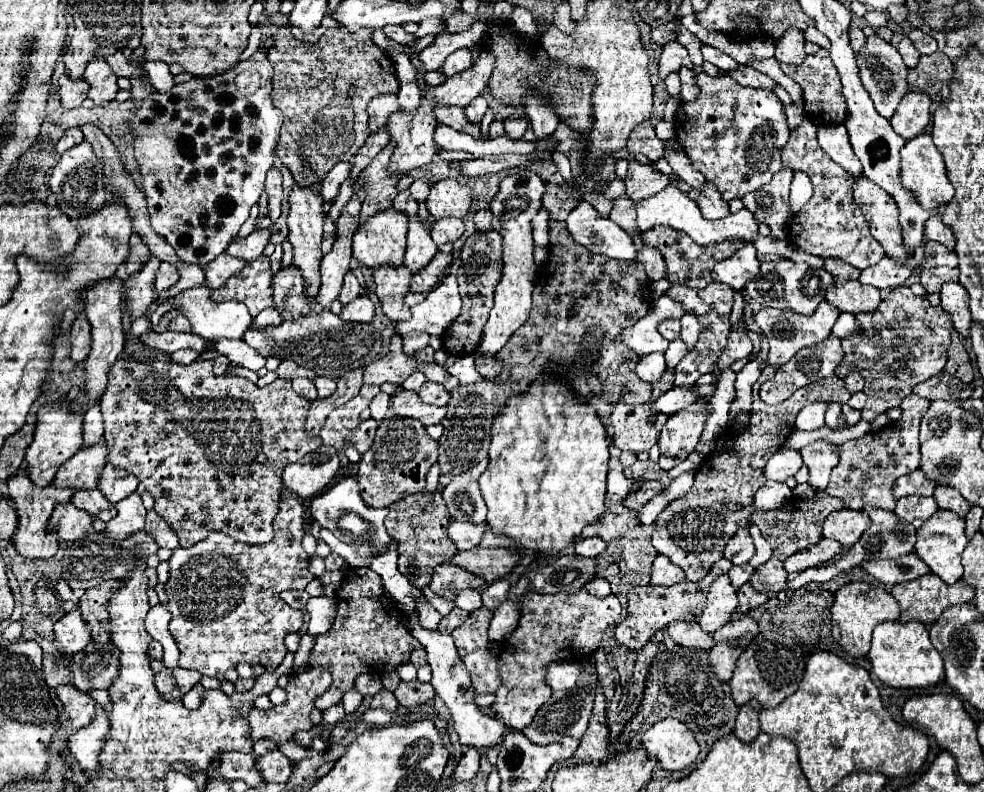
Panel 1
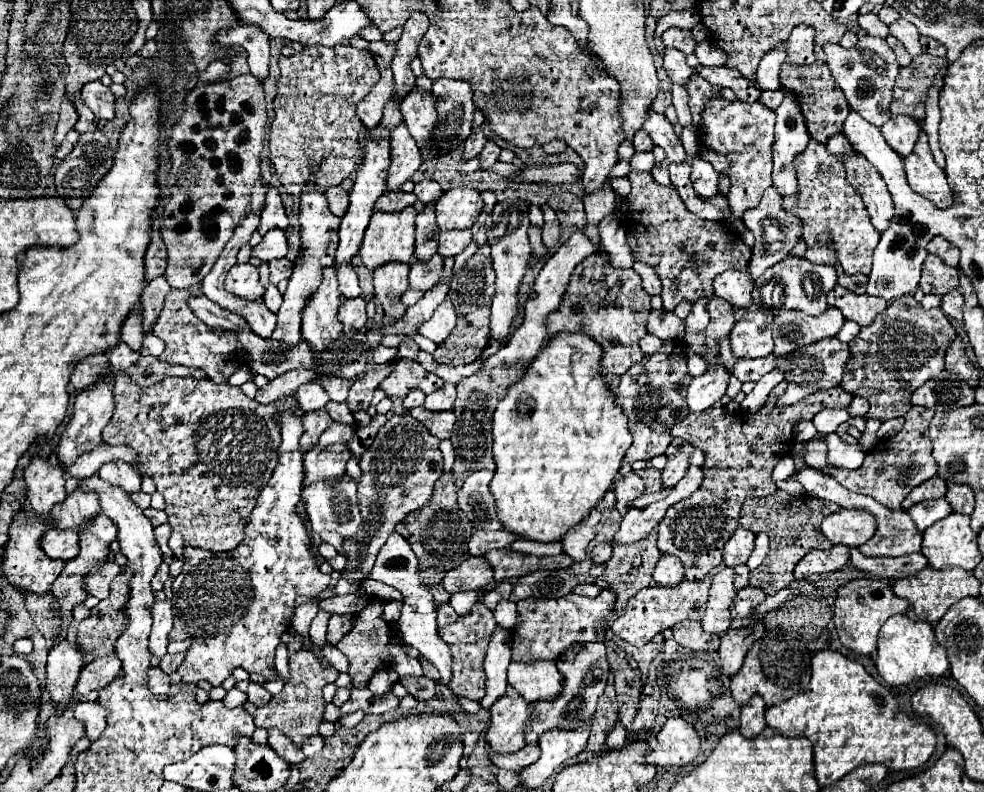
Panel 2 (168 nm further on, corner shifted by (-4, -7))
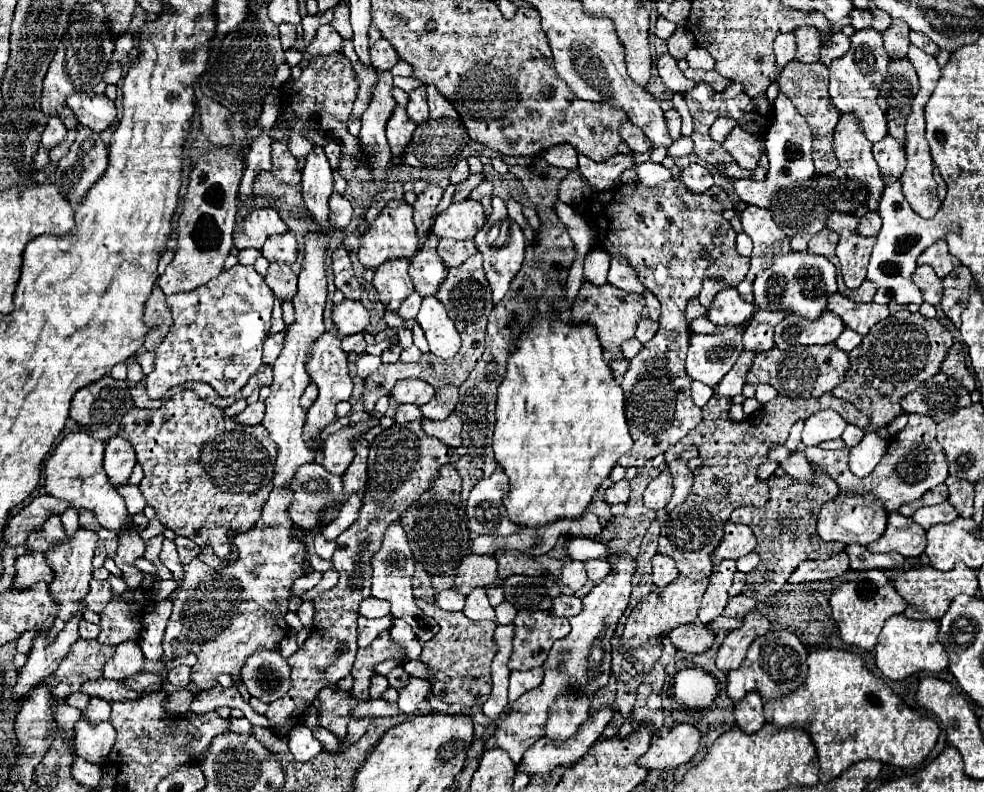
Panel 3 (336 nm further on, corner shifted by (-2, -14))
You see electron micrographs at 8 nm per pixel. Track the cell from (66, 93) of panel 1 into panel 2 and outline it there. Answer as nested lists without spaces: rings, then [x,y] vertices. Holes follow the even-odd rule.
[[[64,96],[62,106],[60,106],[60,120],[58,120],[58,126],[56,126],[56,132],[54,132],[54,144],[56,146],[62,144],[64,136],[74,128],[76,120],[78,120],[78,114],[74,110],[74,104]]]

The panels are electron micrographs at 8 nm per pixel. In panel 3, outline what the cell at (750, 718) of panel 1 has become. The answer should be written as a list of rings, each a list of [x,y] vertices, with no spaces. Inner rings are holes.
[[[748,693],[740,703],[736,703],[734,707],[734,717],[736,717],[736,725],[744,731],[744,733],[756,733],[764,727],[764,713],[762,713],[764,701],[758,693]]]

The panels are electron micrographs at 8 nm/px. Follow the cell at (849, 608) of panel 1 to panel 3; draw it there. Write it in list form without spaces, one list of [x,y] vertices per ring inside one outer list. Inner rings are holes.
[[[878,569],[862,571],[856,581],[836,587],[830,597],[830,605],[832,605],[832,617],[840,631],[840,639],[844,643],[860,647],[864,651],[874,649],[878,633],[888,617],[906,611],[906,601],[896,593],[892,583],[888,581],[888,577]]]

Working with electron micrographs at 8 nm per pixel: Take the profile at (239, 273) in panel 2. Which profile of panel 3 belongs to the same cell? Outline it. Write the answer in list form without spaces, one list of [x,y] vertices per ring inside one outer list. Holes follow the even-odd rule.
[[[238,263],[232,269],[223,270],[206,285],[196,287],[188,293],[170,295],[166,301],[172,311],[172,327],[155,352],[154,371],[146,377],[148,395],[152,399],[160,399],[170,387],[182,385],[186,381],[204,381],[212,385],[220,397],[228,397],[240,391],[250,375],[254,375],[256,369],[262,365],[262,341],[270,333],[274,295],[266,281],[254,271],[252,265]]]

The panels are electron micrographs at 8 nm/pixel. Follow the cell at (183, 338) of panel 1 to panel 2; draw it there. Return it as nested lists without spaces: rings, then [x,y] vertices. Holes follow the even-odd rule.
[[[150,334],[150,336],[144,336],[144,344],[142,344],[140,354],[144,354],[144,356],[160,356],[162,352],[164,352],[162,340],[154,338],[152,334]]]

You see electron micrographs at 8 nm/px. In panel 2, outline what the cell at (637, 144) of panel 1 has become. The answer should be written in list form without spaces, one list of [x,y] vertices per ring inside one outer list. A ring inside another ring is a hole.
[[[638,130],[632,138],[632,144],[636,148],[636,152],[650,152],[654,148],[654,142],[650,140],[650,136],[644,130]]]

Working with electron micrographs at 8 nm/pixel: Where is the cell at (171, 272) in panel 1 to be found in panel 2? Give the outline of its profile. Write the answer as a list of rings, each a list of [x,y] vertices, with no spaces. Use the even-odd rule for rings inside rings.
[[[164,276],[154,278],[144,288],[144,292],[142,292],[142,330],[144,330],[144,334],[152,332],[152,326],[158,320],[162,304],[164,304],[164,298],[166,298],[166,294],[170,290],[172,288],[170,288],[170,284],[166,284]]]

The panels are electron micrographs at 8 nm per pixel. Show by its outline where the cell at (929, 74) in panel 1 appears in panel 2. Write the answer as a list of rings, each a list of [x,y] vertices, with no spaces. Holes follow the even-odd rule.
[[[920,54],[912,58],[912,64],[906,68],[900,68],[898,78],[894,82],[892,90],[892,102],[890,102],[890,112],[894,116],[904,114],[910,116],[918,122],[924,120],[924,102],[928,96],[928,88],[934,82],[934,76],[938,70],[946,70],[948,60],[930,56],[930,54]]]

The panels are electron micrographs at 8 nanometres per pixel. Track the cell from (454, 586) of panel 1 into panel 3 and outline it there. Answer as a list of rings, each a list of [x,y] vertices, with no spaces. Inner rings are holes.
[[[466,555],[454,579],[454,591],[470,595],[476,587],[488,587],[496,581],[496,559],[492,555]]]

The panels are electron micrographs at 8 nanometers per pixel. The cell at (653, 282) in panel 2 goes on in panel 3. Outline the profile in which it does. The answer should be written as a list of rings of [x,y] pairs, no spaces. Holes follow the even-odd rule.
[[[646,289],[644,291],[644,295],[642,295],[644,299],[646,299],[646,309],[648,309],[648,315],[650,315],[650,319],[658,319],[660,317],[660,301]]]

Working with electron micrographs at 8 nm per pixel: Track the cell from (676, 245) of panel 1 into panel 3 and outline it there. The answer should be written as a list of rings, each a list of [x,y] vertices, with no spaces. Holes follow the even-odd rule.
[[[576,169],[566,175],[558,197],[564,203],[582,201],[588,205],[588,215],[592,223],[596,221],[598,245],[608,253],[620,251],[636,269],[640,283],[662,303],[658,333],[630,361],[630,369],[622,379],[626,421],[634,447],[618,463],[622,467],[644,467],[644,463],[676,445],[702,419],[702,409],[690,397],[692,377],[684,367],[690,335],[690,327],[684,321],[684,307],[688,299],[698,297],[704,279],[720,279],[720,271],[724,271],[724,281],[736,287],[750,269],[750,257],[740,255],[736,259],[736,231],[722,219],[722,211],[732,209],[734,203],[716,185],[704,193],[692,193],[678,179],[656,187],[634,183],[592,193],[584,187]]]

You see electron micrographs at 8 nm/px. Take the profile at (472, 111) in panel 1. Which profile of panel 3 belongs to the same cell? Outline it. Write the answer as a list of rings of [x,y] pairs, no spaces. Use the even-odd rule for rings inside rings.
[[[458,163],[458,165],[452,169],[452,173],[450,173],[450,183],[460,183],[460,181],[464,181],[468,175],[470,175],[468,163]]]

